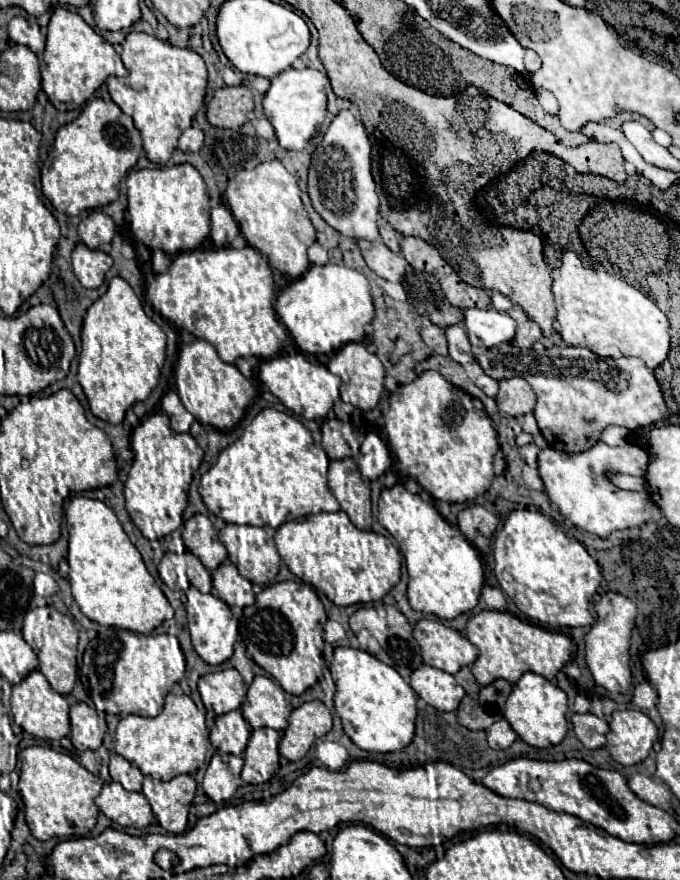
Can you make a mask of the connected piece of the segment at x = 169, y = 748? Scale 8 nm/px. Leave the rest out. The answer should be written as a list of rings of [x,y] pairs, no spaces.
[[[168,693],[160,715],[126,715],[120,719],[114,749],[118,755],[134,763],[134,767],[138,767],[144,775],[150,775],[160,781],[170,781],[180,773],[196,773],[196,769],[204,765],[208,745],[209,730],[205,724],[205,713],[194,705],[188,695]]]

